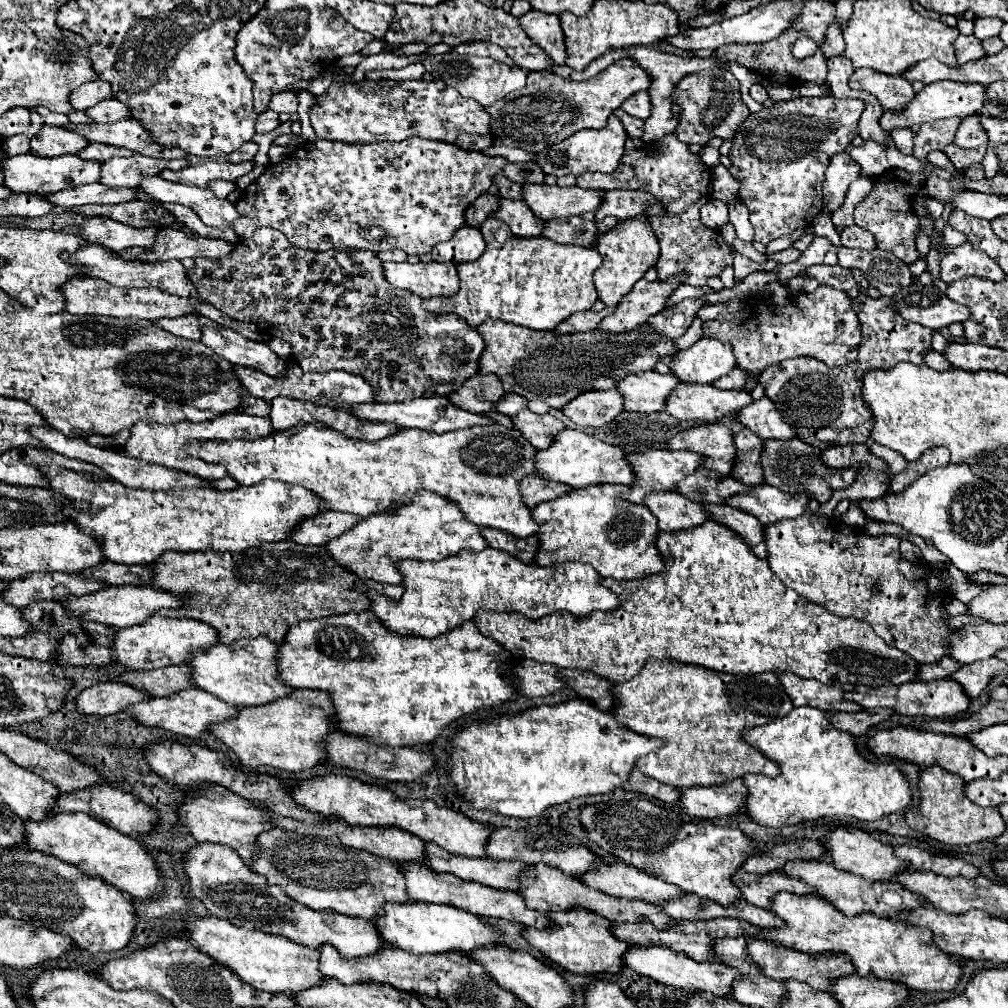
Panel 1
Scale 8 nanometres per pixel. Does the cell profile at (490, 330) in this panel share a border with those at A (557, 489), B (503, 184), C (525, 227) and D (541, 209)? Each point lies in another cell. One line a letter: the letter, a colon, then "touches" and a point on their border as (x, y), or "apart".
A: apart
B: apart
C: apart
D: apart

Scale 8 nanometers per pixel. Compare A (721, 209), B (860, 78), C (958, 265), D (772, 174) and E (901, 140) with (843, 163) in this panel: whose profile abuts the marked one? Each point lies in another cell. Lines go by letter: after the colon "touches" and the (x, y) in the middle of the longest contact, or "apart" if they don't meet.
A: apart
B: apart
C: apart
D: touches (824, 176)
E: apart

